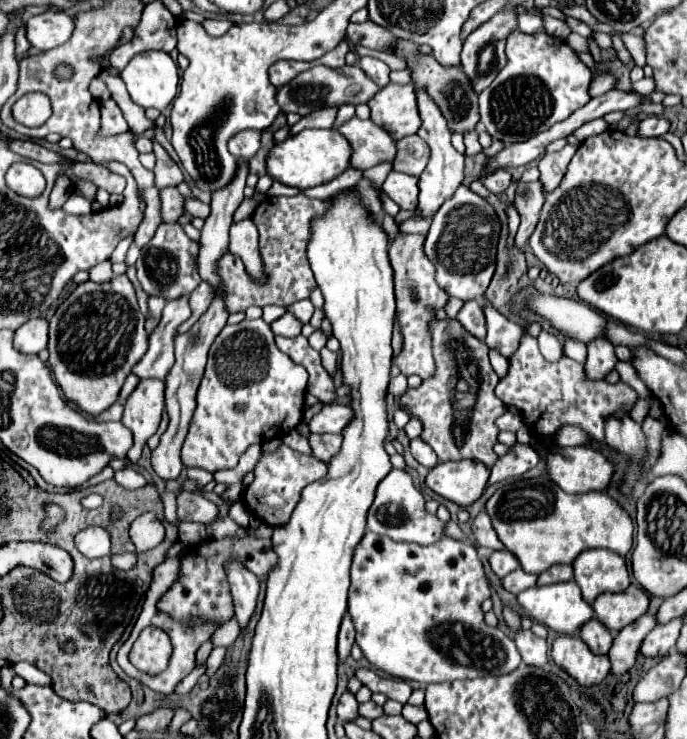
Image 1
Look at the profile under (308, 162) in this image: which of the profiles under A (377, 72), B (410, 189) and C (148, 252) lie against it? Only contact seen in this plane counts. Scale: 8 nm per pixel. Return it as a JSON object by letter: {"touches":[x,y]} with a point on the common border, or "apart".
{"A":"apart","B":"apart","C":"apart"}

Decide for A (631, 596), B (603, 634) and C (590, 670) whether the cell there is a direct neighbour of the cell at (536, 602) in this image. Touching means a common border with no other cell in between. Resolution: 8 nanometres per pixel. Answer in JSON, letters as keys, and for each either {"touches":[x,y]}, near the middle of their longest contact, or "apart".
{"A":{"touches":[593,610]},"B":{"touches":[585,624]},"C":{"touches":[567,634]}}

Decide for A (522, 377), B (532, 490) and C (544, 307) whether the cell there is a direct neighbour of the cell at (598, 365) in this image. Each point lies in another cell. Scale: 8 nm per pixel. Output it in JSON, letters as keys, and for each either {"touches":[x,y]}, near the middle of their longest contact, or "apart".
{"A":{"touches":[589,377]},"B":"apart","C":{"touches":[594,338]}}

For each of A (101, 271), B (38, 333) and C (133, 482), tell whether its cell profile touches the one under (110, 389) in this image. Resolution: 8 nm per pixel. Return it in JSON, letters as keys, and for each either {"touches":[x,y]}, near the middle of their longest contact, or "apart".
{"A":{"touches":[101,282]},"B":{"touches":[47,334]},"C":"apart"}

